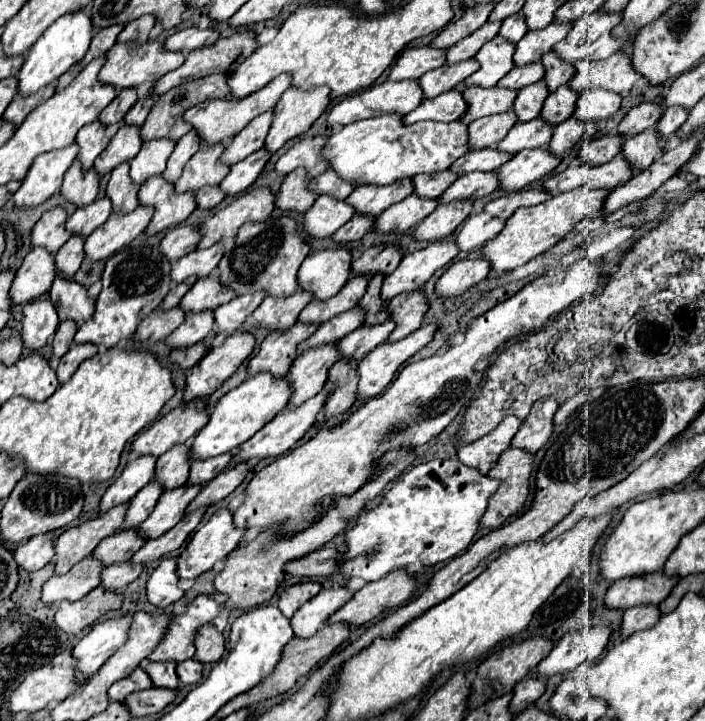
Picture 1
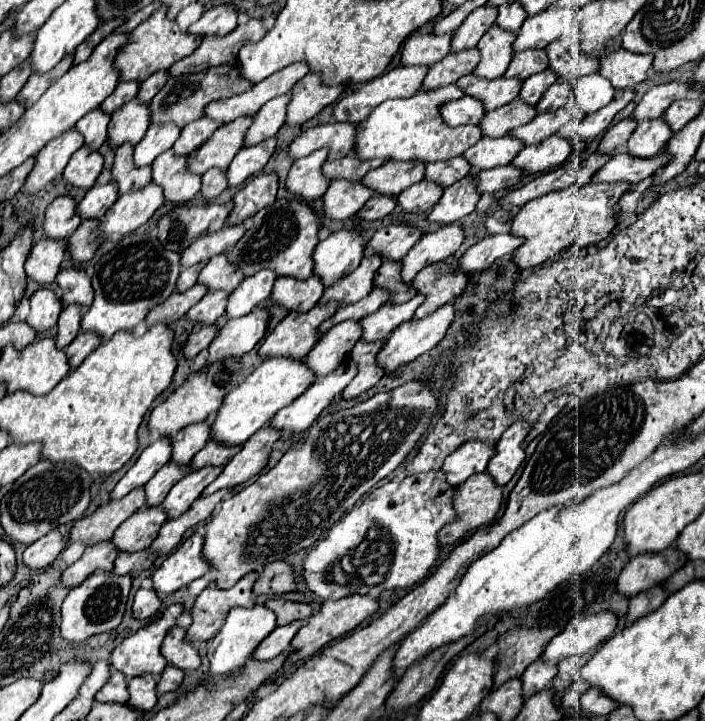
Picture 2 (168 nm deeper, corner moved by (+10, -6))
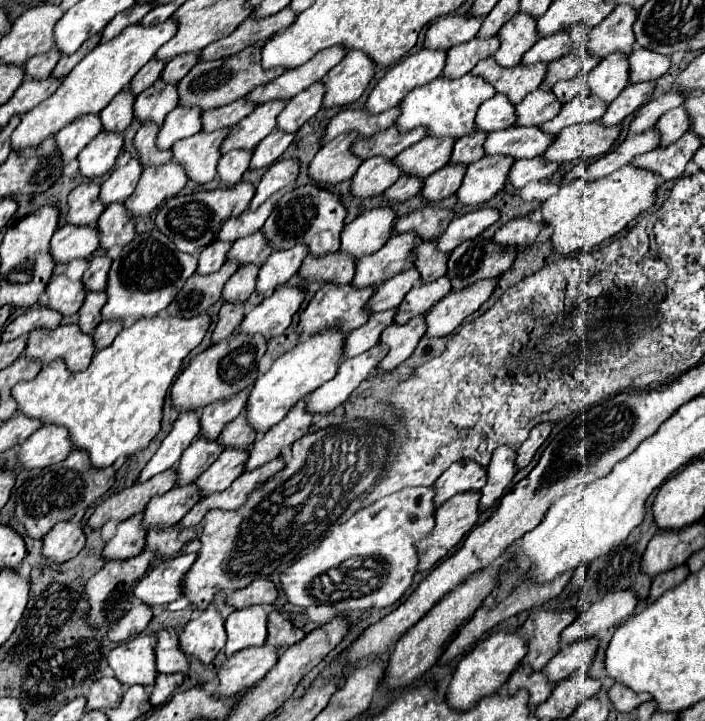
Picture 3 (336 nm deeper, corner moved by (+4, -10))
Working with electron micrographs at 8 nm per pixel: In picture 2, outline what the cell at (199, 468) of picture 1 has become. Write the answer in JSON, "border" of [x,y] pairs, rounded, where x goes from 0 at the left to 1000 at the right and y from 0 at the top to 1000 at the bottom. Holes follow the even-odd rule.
{"border":[[[294,613],[271,638],[271,652],[282,652],[291,646],[311,646],[316,649],[342,621],[325,621],[325,619],[313,619],[313,616],[302,616]]]}

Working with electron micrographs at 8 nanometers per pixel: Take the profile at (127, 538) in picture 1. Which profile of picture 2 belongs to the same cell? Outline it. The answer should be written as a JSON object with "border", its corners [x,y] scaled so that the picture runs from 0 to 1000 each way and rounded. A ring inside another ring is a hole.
{"border":[[[228,702],[200,705],[183,721],[177,721],[177,727],[166,732],[157,752],[169,766],[206,763],[223,746],[231,724],[234,724],[234,713]]]}

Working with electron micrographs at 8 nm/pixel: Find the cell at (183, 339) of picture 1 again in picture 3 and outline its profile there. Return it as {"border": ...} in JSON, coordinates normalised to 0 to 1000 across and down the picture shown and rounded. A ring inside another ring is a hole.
{"border":[[[350,366],[350,372],[339,372],[316,399],[316,416],[350,416],[362,402],[362,383],[367,372],[362,366]]]}

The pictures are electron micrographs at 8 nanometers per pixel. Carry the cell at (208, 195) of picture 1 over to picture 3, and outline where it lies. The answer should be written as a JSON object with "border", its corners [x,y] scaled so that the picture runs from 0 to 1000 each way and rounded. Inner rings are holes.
{"border":[[[328,208],[313,216],[311,222],[311,244],[313,250],[328,258],[336,255],[345,244],[345,239],[353,233],[356,225],[356,208]]]}

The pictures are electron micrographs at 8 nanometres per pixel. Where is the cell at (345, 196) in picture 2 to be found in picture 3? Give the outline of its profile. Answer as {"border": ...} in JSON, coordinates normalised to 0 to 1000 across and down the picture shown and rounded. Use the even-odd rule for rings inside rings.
{"border":[[[529,216],[518,222],[501,244],[501,269],[506,275],[526,275],[543,269],[563,247],[569,244],[569,233],[560,222],[543,222],[543,216]]]}

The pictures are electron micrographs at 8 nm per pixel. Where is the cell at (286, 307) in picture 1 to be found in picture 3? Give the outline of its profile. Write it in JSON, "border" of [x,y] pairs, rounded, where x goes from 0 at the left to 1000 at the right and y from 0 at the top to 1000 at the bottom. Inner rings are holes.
{"border":[[[472,350],[464,355],[435,355],[427,366],[424,380],[438,388],[495,394],[504,383],[504,358],[489,355],[489,350]]]}

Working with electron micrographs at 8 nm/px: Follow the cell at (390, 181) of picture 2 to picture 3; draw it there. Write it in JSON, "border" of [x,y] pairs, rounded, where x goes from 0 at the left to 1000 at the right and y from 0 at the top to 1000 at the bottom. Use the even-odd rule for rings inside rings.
{"border":[[[603,189],[600,194],[594,194],[594,200],[572,208],[560,219],[560,227],[569,230],[572,241],[589,241],[603,247],[637,225],[643,200],[645,194],[623,194],[620,189]]]}

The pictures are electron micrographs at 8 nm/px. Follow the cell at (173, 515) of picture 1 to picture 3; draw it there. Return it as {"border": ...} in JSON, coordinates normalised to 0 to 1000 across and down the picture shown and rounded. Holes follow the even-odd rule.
{"border":[[[319,621],[316,630],[296,646],[296,652],[291,652],[277,666],[277,671],[282,671],[285,677],[285,688],[296,688],[302,682],[319,680],[348,652],[350,630],[353,624],[339,627],[336,621]]]}

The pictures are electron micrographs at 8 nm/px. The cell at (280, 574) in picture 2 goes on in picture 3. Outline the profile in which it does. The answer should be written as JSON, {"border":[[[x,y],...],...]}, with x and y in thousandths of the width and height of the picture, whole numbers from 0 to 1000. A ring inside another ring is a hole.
{"border":[[[362,804],[353,813],[333,818],[322,827],[322,838],[330,843],[350,843],[362,838],[387,838],[393,832],[393,816],[382,804]]]}

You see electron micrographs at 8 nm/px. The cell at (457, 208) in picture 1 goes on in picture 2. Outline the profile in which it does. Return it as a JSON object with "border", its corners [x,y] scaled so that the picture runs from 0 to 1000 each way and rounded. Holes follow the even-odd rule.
{"border":[[[660,244],[657,250],[645,252],[643,258],[637,258],[628,266],[623,283],[614,286],[614,291],[606,300],[606,305],[611,311],[623,311],[623,313],[645,311],[657,300],[668,297],[674,291],[677,280],[679,280],[679,269],[671,261],[671,247]]]}

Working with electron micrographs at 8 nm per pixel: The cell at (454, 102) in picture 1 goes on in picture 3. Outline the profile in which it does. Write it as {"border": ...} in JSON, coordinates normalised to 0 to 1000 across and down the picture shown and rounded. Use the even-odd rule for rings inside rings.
{"border":[[[702,130],[691,141],[685,141],[674,161],[677,178],[682,178],[688,183],[722,178],[730,172],[730,166],[733,166],[730,147],[713,130]]]}

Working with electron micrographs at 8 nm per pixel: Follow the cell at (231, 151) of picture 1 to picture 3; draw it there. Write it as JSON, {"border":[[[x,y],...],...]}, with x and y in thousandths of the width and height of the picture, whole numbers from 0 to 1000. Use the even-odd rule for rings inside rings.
{"border":[[[447,114],[435,125],[424,128],[407,141],[407,150],[393,161],[393,178],[401,178],[401,183],[421,183],[438,164],[452,155],[452,150],[458,147],[458,133],[458,114]]]}

